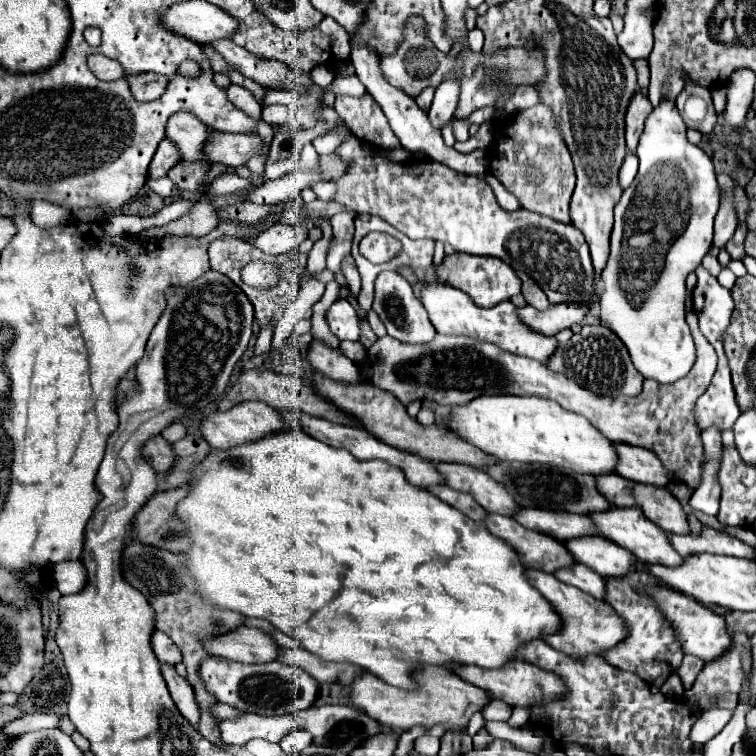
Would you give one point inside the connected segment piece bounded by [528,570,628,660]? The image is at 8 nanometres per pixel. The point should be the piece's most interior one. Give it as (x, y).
(589, 626)

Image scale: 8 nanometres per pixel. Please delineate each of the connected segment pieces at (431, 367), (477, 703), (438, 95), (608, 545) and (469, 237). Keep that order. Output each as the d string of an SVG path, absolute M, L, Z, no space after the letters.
M694 312L686 314L688 326L696 342L696 364L688 376L676 380L676 384L656 384L654 380L644 382L644 390L638 396L596 396L586 392L574 380L552 372L548 366L500 350L498 346L476 342L466 336L442 336L438 334L430 344L404 344L390 336L378 338L376 346L368 350L368 358L360 364L360 372L382 390L392 392L404 406L412 400L428 398L438 404L458 406L482 394L512 394L512 396L538 396L558 402L562 408L586 416L604 436L612 442L642 446L652 450L670 478L684 482L692 488L700 486L702 466L704 466L704 446L700 440L700 428L696 428L694 406L696 400L706 392L714 372L716 372L716 352L710 342L698 330L698 316Z
M426 666L422 672L416 672L414 676L420 688L408 692L384 684L380 678L376 678L370 672L362 672L350 686L350 702L358 710L364 710L374 720L400 732L406 732L412 726L422 726L430 730L436 724L442 724L446 730L466 730L472 714L482 712L482 708L490 702L490 696L482 688L476 688L470 682L462 680L450 668Z
M446 80L444 84L440 84L434 92L434 100L428 112L428 118L432 120L432 124L436 124L436 128L444 128L454 114L456 102L458 102L458 80Z
M602 536L574 538L566 540L564 544L572 552L576 562L590 566L602 578L624 576L628 570L634 570L638 566L632 552Z
M354 136L336 154L350 160L352 166L342 178L334 180L338 186L334 200L352 212L374 214L412 240L440 240L448 242L456 252L500 258L514 270L526 270L552 304L598 302L588 244L576 226L524 208L506 212L498 206L492 188L482 178L460 174L434 160L392 164L382 156L380 148L364 144Z

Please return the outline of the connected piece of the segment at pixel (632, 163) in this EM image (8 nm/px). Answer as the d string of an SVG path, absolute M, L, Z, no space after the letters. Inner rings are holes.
M628 154L620 168L620 186L628 188L628 184L632 184L632 180L636 178L636 172L638 172L638 158Z

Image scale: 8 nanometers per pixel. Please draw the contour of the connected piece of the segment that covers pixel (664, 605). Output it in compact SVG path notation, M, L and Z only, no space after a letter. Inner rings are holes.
M646 586L646 588L640 588L640 590L648 592L658 602L666 620L672 624L672 628L676 630L678 640L682 642L684 654L694 654L700 660L708 662L708 660L718 660L732 646L732 638L726 630L724 618L720 618L718 614L710 612L708 608L696 604L692 598L688 598L684 594L678 594L678 592L672 592L672 590L668 592L668 588L658 588L658 586Z

